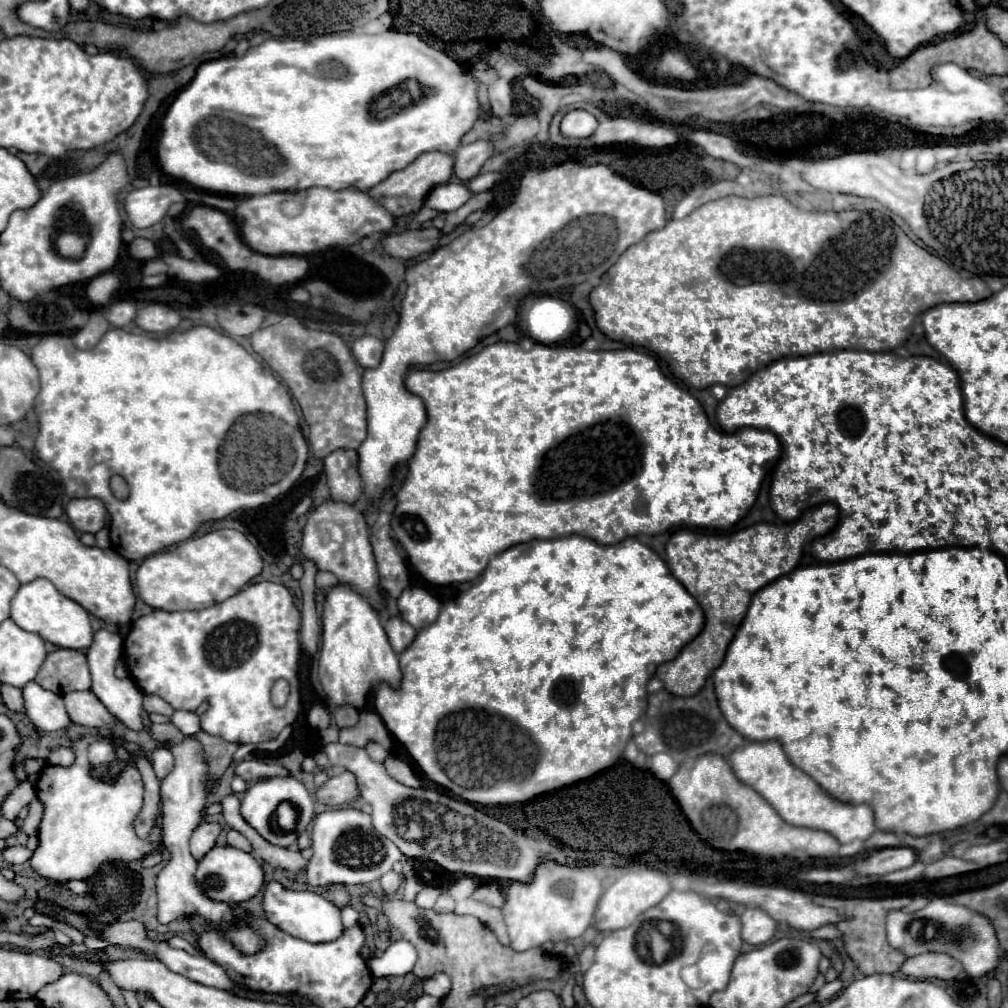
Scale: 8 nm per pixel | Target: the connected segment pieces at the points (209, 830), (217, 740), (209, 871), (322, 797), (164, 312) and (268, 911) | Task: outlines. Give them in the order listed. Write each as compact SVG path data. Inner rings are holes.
M203 821L197 825L195 833L191 835L191 855L195 859L201 859L213 845L215 845L215 839L219 837L219 831L221 831L221 825L219 823L211 823L211 821Z
M199 731L195 735L201 743L203 743L203 751L207 755L207 765L209 765L209 773L211 777L219 779L223 775L223 771L231 765L231 757L237 751L237 743L227 743L221 737L213 737L205 731Z
M217 845L199 861L195 881L203 883L203 893L207 897L211 897L213 901L243 903L243 901L249 901L251 897L255 897L259 893L259 889L263 887L263 869L261 869L261 861L257 861L251 853L239 851L235 847ZM213 883L219 883L219 887L215 887Z
M351 771L331 775L329 781L317 789L317 799L331 807L347 805L347 803L359 799L359 785L355 781L355 775Z
M151 303L151 305L141 307L135 319L137 327L149 333L175 331L181 325L181 321L183 319L177 315L177 311L173 311L169 305L163 305L163 303Z
M269 881L265 883L265 893L263 893L263 911L265 917L277 925L281 931L309 941L309 943L325 943L325 941L333 941L343 933L343 923L341 923L341 915L339 909L329 903L325 897L305 889L305 891L293 891L283 887L279 881Z

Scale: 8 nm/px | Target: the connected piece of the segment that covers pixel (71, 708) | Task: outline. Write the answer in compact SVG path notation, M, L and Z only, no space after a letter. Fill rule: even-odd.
M91 691L67 693L63 695L63 701L73 723L93 727L93 729L115 731L117 727L115 715Z

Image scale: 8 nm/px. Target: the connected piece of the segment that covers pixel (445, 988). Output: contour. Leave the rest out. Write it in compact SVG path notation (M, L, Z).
M437 973L435 977L423 981L423 991L433 997L445 997L451 991L451 979L445 973Z

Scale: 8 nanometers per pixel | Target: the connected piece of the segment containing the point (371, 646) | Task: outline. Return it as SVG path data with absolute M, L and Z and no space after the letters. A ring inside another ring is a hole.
M335 585L329 589L323 605L323 647L319 657L319 681L329 703L363 709L367 695L379 687L379 683L389 683L399 689L401 671L399 657L393 653L385 629L379 621L379 613L353 589L345 585Z

